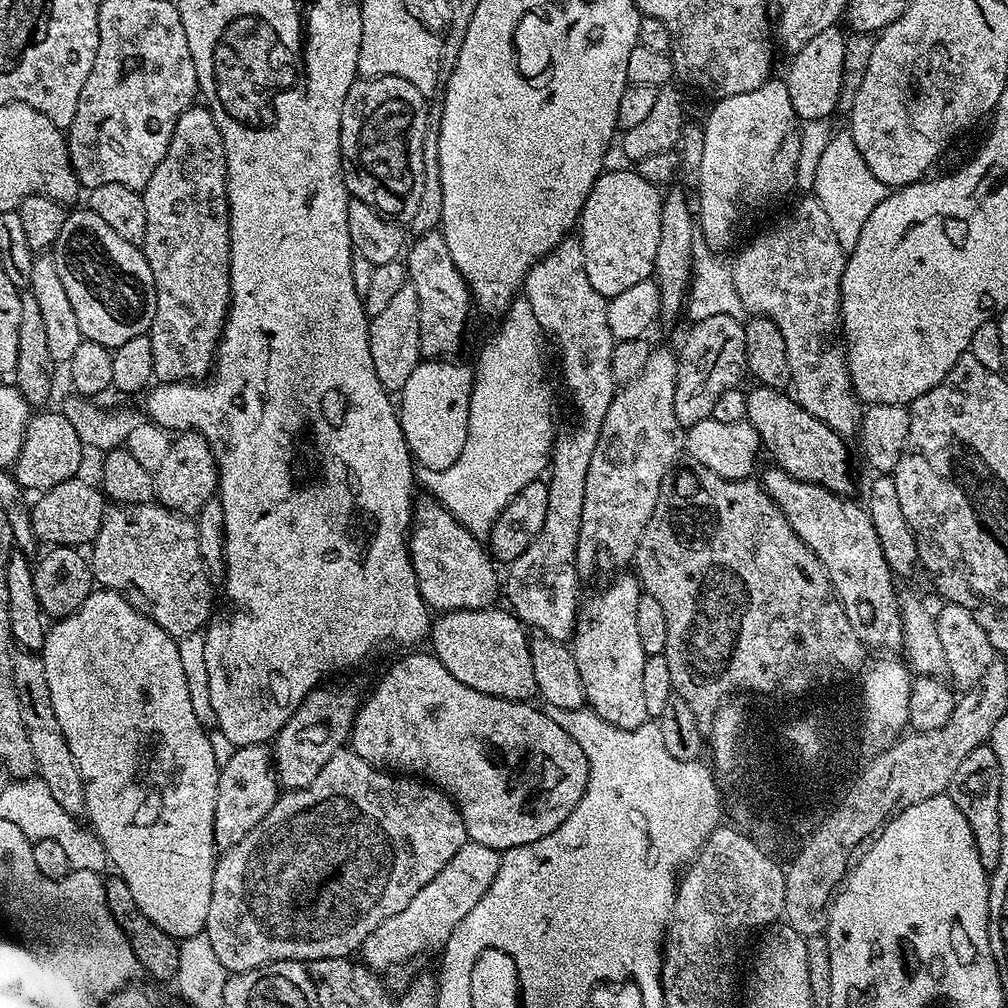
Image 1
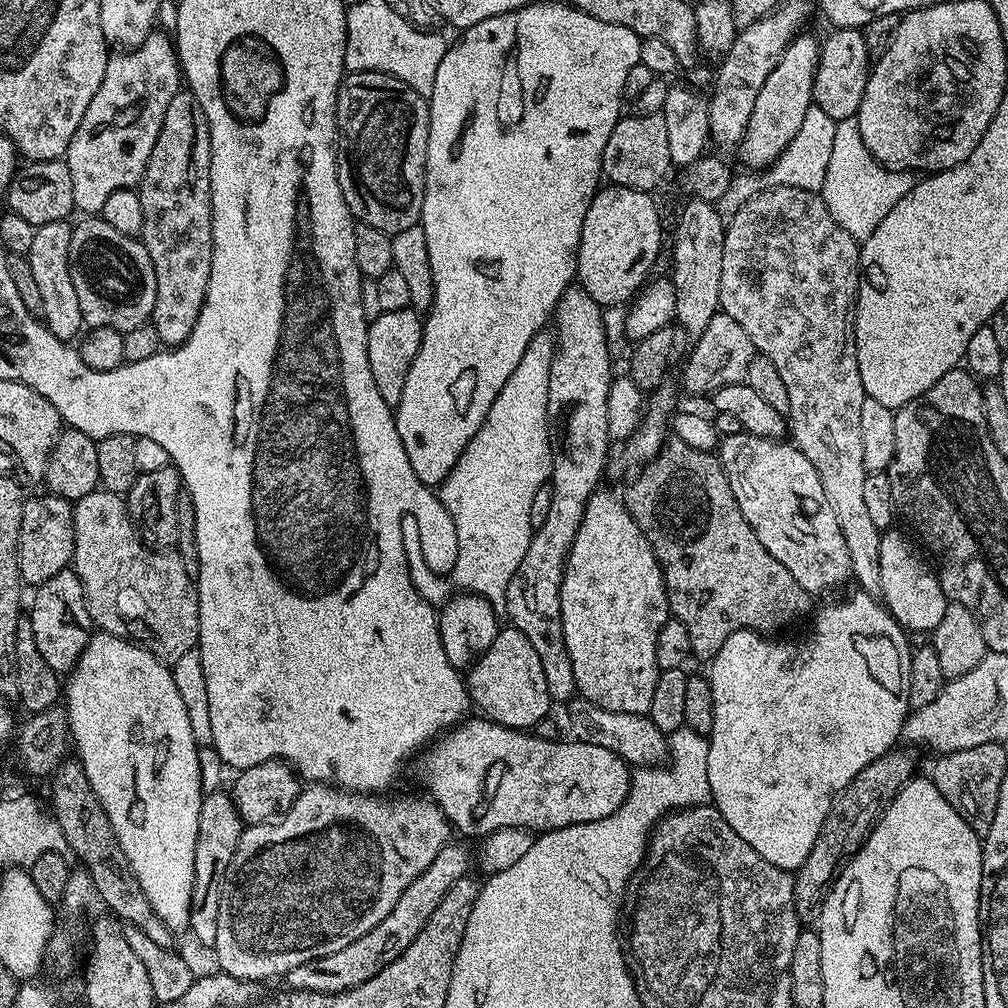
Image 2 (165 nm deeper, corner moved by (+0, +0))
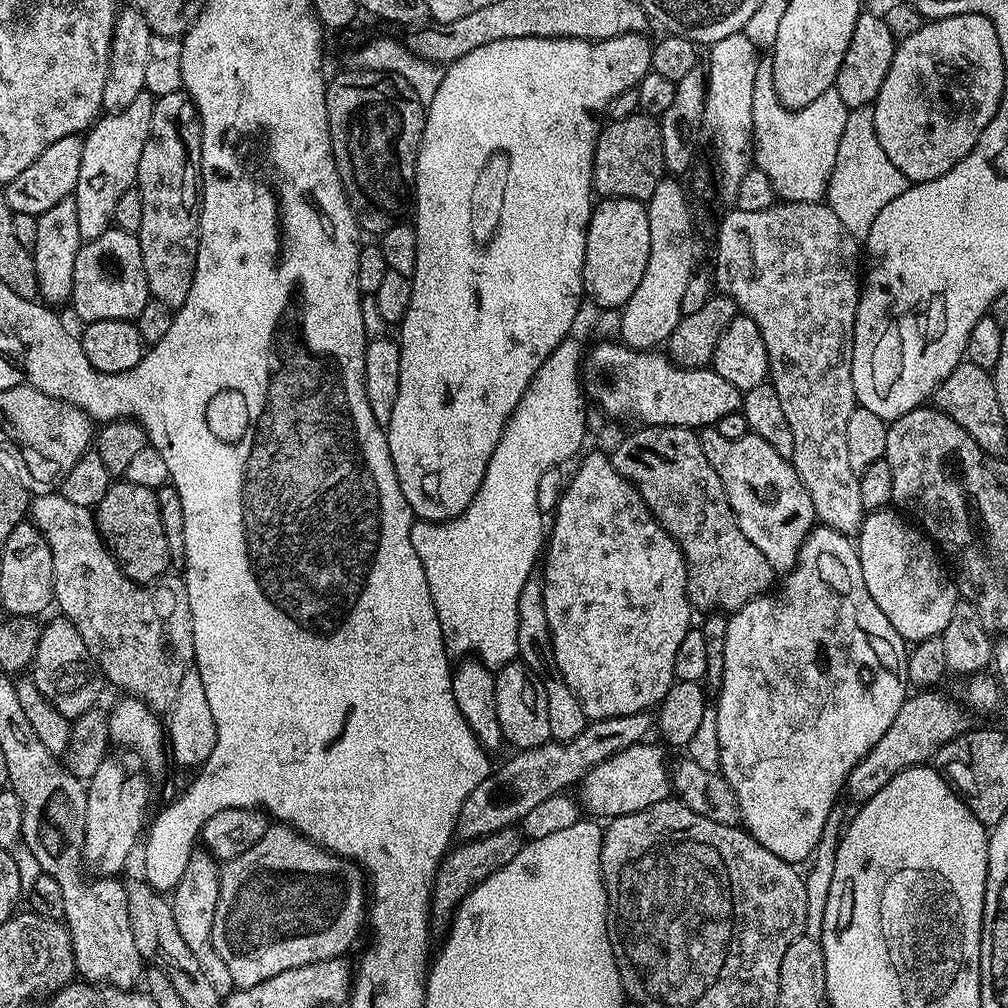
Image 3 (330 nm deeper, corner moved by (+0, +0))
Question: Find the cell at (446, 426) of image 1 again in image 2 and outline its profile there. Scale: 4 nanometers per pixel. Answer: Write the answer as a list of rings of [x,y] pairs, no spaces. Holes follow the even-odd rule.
[[[528,2],[522,8],[486,18],[463,29],[459,33],[460,41],[457,44],[449,43],[448,52],[442,58],[438,74],[434,78],[434,90],[428,100],[428,149],[424,201],[419,223],[426,234],[430,274],[434,278],[434,298],[432,307],[423,317],[422,342],[406,374],[402,398],[394,406],[398,438],[402,438],[402,446],[406,446],[406,458],[410,458],[414,474],[418,474],[420,481],[429,486],[443,484],[450,470],[454,470],[458,458],[464,453],[474,434],[478,434],[478,430],[484,425],[486,414],[500,388],[506,386],[506,380],[510,378],[510,374],[514,374],[518,362],[522,362],[522,354],[526,354],[530,338],[545,331],[547,324],[544,323],[553,319],[556,303],[573,283],[576,274],[576,245],[580,243],[582,222],[586,218],[586,210],[590,210],[590,202],[602,184],[602,150],[606,150],[606,138],[610,138],[610,130],[614,130],[622,115],[620,100],[625,99],[626,74],[630,74],[632,67],[640,62],[642,38],[634,34],[634,30],[602,22],[585,12],[563,11],[548,12],[546,5]]]

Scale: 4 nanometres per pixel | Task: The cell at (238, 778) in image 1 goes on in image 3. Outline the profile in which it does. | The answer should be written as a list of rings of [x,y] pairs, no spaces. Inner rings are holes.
[[[197,846],[192,849],[190,862],[186,862],[186,870],[178,882],[178,886],[171,893],[172,909],[174,910],[174,920],[178,922],[178,930],[182,933],[182,938],[190,946],[194,953],[194,958],[202,965],[202,970],[206,970],[206,976],[214,985],[214,990],[218,990],[221,997],[226,997],[234,990],[230,970],[226,970],[226,962],[216,953],[216,911],[220,905],[220,876],[221,865],[215,856],[203,847]]]

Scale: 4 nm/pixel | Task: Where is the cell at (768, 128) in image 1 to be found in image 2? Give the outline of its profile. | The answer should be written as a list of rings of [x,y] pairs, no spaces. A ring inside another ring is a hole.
[[[798,34],[788,43],[783,58],[778,66],[774,66],[770,78],[766,78],[766,86],[762,86],[762,94],[758,94],[754,102],[754,112],[750,114],[750,122],[738,145],[738,153],[748,163],[745,165],[749,169],[765,169],[773,164],[782,150],[790,146],[794,134],[798,134],[802,118],[806,118],[806,110],[813,107],[812,87],[821,41],[804,35]]]

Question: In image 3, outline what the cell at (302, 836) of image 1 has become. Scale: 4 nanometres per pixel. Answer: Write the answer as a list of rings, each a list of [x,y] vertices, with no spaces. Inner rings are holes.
[[[283,822],[273,823],[266,834],[250,850],[246,850],[235,860],[225,863],[220,876],[220,905],[216,911],[216,953],[226,962],[226,970],[230,970],[230,978],[236,988],[258,986],[258,982],[266,982],[266,978],[274,978],[274,974],[282,974],[282,970],[294,970],[298,966],[306,966],[323,960],[335,960],[345,955],[344,951],[360,936],[360,927],[366,924],[366,909],[370,900],[366,895],[366,876],[355,863],[349,862],[342,856],[336,856],[325,848],[318,847],[313,840],[301,836],[295,828],[288,827]]]

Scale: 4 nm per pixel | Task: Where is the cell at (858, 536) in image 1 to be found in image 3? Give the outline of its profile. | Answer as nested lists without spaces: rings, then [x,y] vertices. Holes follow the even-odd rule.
[[[709,426],[699,437],[706,458],[710,458],[710,466],[714,466],[726,490],[738,526],[742,526],[742,534],[762,550],[766,562],[770,562],[777,573],[791,572],[800,559],[804,539],[817,523],[814,502],[791,459],[778,454],[770,442],[751,434],[742,438],[722,438],[716,427]]]

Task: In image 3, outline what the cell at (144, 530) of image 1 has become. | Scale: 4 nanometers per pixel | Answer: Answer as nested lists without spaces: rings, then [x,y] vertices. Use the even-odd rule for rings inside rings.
[[[48,490],[45,496],[40,496],[31,501],[30,504],[30,520],[35,524],[42,533],[48,539],[48,545],[52,551],[52,557],[54,558],[54,578],[56,583],[54,585],[54,600],[58,605],[60,604],[59,611],[70,622],[74,622],[76,629],[82,634],[82,638],[88,644],[88,648],[92,651],[93,656],[96,657],[100,670],[104,674],[105,681],[109,685],[112,684],[116,688],[121,688],[121,693],[135,696],[144,701],[153,712],[157,714],[171,713],[174,702],[178,698],[178,690],[182,686],[182,678],[186,678],[186,674],[193,667],[196,655],[194,654],[194,630],[192,629],[192,615],[190,614],[190,602],[188,601],[188,595],[186,594],[186,586],[183,579],[176,578],[176,580],[168,580],[169,578],[161,579],[159,582],[153,582],[147,586],[141,586],[136,583],[135,580],[131,580],[127,574],[125,574],[123,568],[120,566],[120,561],[112,555],[111,548],[108,547],[105,539],[100,534],[99,528],[96,526],[96,517],[93,509],[86,506],[77,506],[75,502],[70,502],[70,498],[66,498],[59,491]]]

